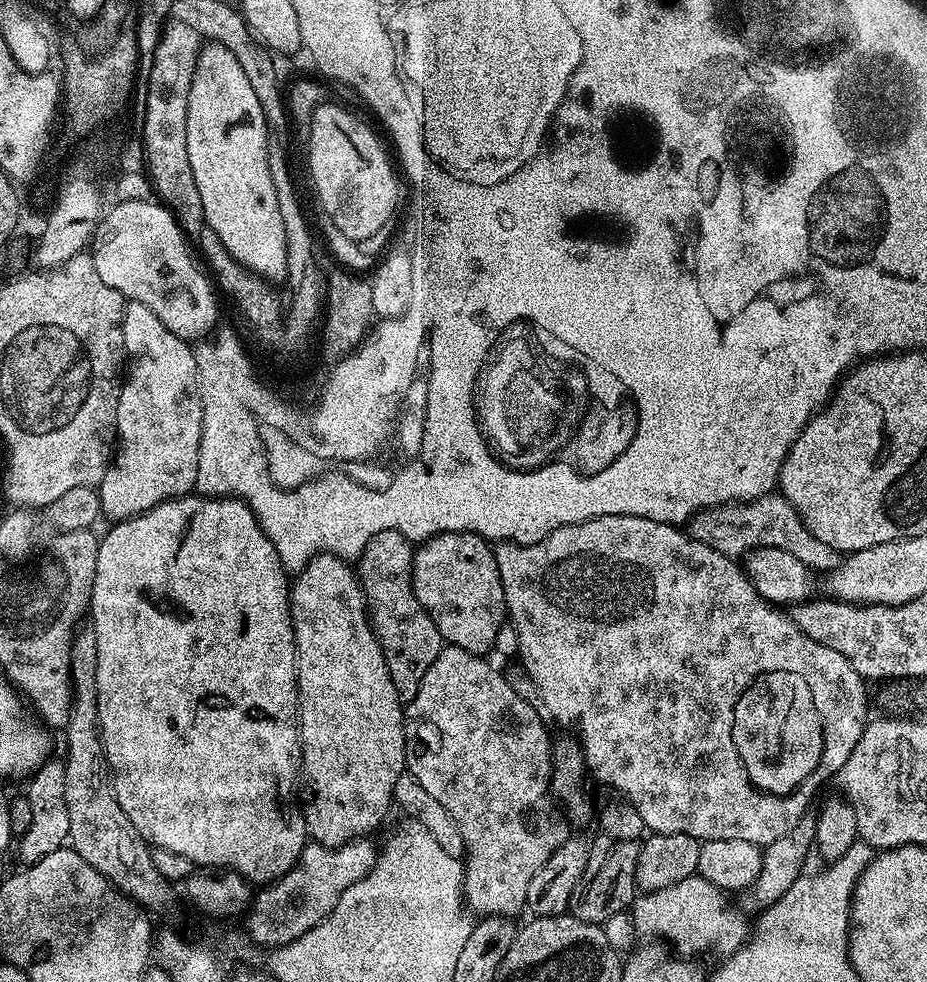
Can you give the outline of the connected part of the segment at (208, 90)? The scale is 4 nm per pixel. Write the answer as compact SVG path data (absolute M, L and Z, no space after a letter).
M205 43L196 57L186 106L186 154L194 186L198 186L198 198L202 198L204 222L207 228L218 234L218 242L222 242L226 251L243 268L265 282L280 282L287 274L286 226L282 226L278 194L271 178L269 145L267 118L259 104L258 94L250 86L237 58L224 45Z

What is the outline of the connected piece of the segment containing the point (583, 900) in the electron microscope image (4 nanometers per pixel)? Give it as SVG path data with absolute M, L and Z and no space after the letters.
M603 834L597 835L597 840L591 841L586 870L574 888L569 904L569 913L586 921L587 924L603 925L605 921L624 911L633 903L636 896L636 872L640 844L633 842L625 845Z

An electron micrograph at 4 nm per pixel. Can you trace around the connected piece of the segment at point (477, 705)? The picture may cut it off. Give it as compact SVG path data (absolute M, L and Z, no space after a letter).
M451 646L441 647L438 658L430 662L430 670L422 677L422 686L418 686L418 694L414 694L412 700L407 701L404 709L404 737L406 738L406 754L404 763L409 777L421 784L426 793L444 806L450 818L454 820L461 830L464 854L462 863L464 866L464 898L473 913L481 917L507 916L515 917L515 912L524 912L528 903L528 891L530 890L530 878L542 870L542 866L558 850L558 846L566 838L565 833L560 833L556 820L552 817L552 804L550 789L552 787L552 753L553 741L548 741L549 725L537 714L532 707L508 685L507 675L503 671L488 665L489 661L483 656L475 656L461 648Z

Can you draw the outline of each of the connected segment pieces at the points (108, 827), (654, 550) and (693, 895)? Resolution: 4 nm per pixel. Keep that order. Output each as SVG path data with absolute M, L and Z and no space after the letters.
M84 626L77 631L72 640L70 650L70 678L72 679L72 705L68 721L63 726L64 744L68 747L68 756L63 757L64 769L66 770L66 807L70 813L70 834L68 835L70 846L83 858L90 862L98 874L102 874L129 900L140 905L149 913L172 912L176 908L176 892L173 881L162 878L158 874L158 866L152 861L153 849L134 830L134 822L126 818L126 810L118 806L116 795L110 783L110 773L104 743L100 733L100 719L98 718L98 642L91 626Z
M596 516L592 520L584 520L581 524L562 526L554 530L542 542L537 544L510 544L500 542L494 548L498 570L502 578L502 590L504 591L504 606L507 619L512 627L516 628L518 646L520 647L518 660L523 668L530 674L534 686L538 686L538 694L542 702L550 710L552 720L576 720L580 727L578 743L580 751L584 753L584 767L592 772L601 781L603 787L618 790L627 798L634 810L642 814L642 822L645 829L652 834L686 834L701 842L705 840L726 840L736 838L742 842L754 842L761 846L774 843L778 838L790 834L794 826L803 816L809 815L814 801L821 789L818 782L812 782L816 778L810 778L806 782L806 788L800 790L798 800L778 802L778 798L756 798L754 792L736 790L732 798L732 788L728 786L728 776L722 774L720 768L714 768L710 760L710 720L714 718L714 710L724 710L724 706L732 706L736 696L746 692L754 684L754 674L760 670L772 670L772 668L790 668L790 670L808 670L812 666L824 668L828 672L828 680L836 680L838 692L844 692L842 696L842 742L836 740L836 748L828 748L828 773L834 770L838 760L850 758L854 746L858 746L858 738L862 738L864 728L870 719L868 713L868 692L864 689L866 680L861 677L854 666L837 651L824 646L807 637L792 621L787 611L772 605L750 582L747 571L740 568L731 556L724 556L716 548L704 544L701 540L695 540L687 531L681 530L674 524L659 524L650 518L638 518L637 516Z
M697 874L674 882L674 886L666 886L666 890L643 893L631 905L632 924L648 936L644 938L669 940L681 957L696 958L699 952L713 952L719 958L727 958L750 939L747 914L728 900L731 899L725 893Z

